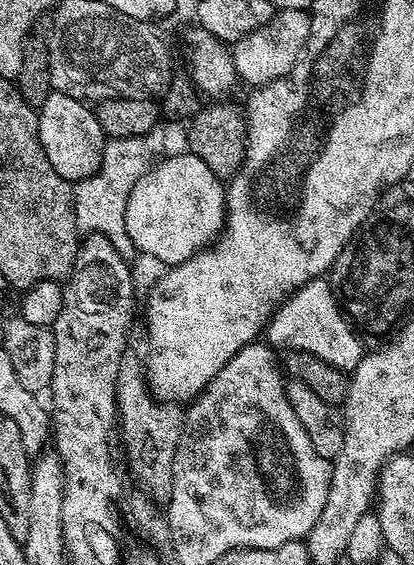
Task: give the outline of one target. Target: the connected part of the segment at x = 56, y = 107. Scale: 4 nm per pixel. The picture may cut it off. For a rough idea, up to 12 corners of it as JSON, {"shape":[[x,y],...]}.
{"shape":[[81,98],[38,110],[48,164],[71,184],[98,171],[108,141]]}

